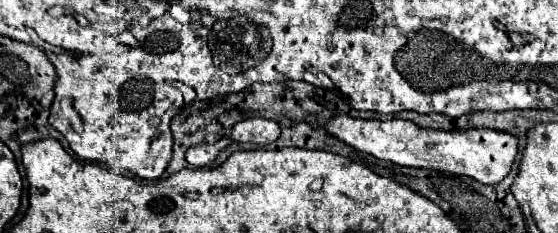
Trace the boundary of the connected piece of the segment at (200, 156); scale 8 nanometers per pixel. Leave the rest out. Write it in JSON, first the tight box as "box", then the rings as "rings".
{"box":[186,143,214,167],"rings":[[[200,143],[200,145],[194,145],[186,151],[186,161],[192,165],[192,167],[204,167],[208,161],[212,161],[214,157],[210,157],[210,145],[208,143]]]}

